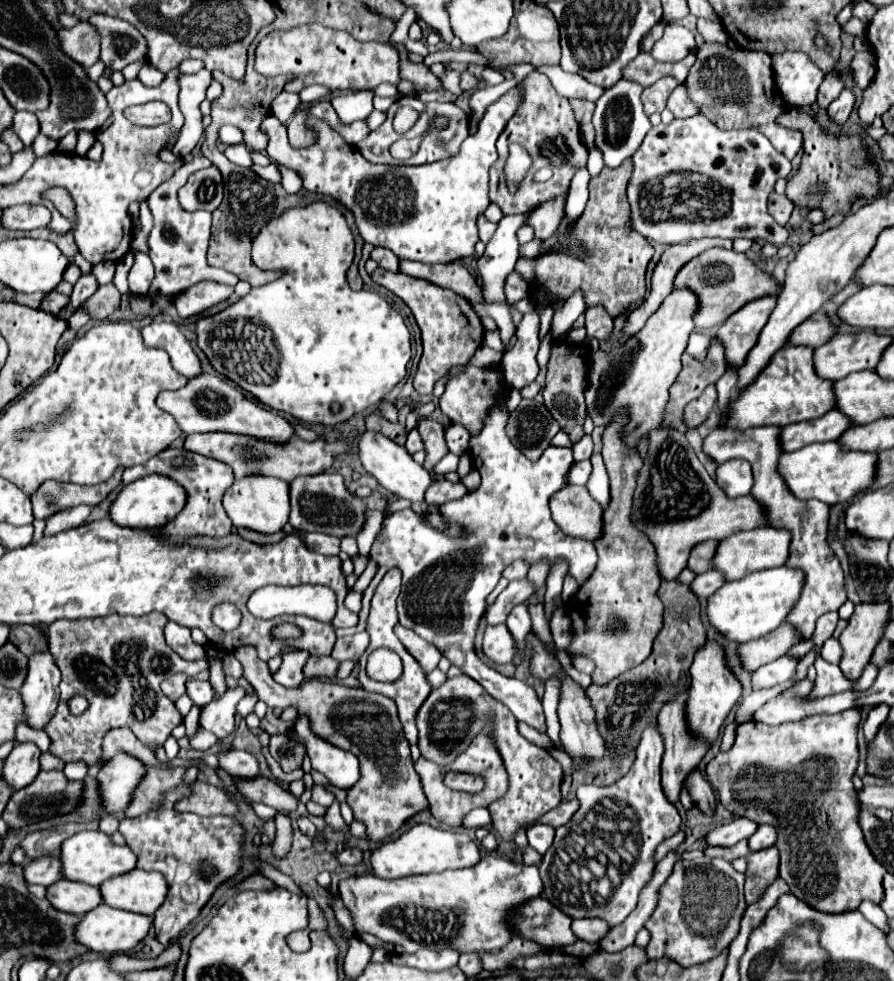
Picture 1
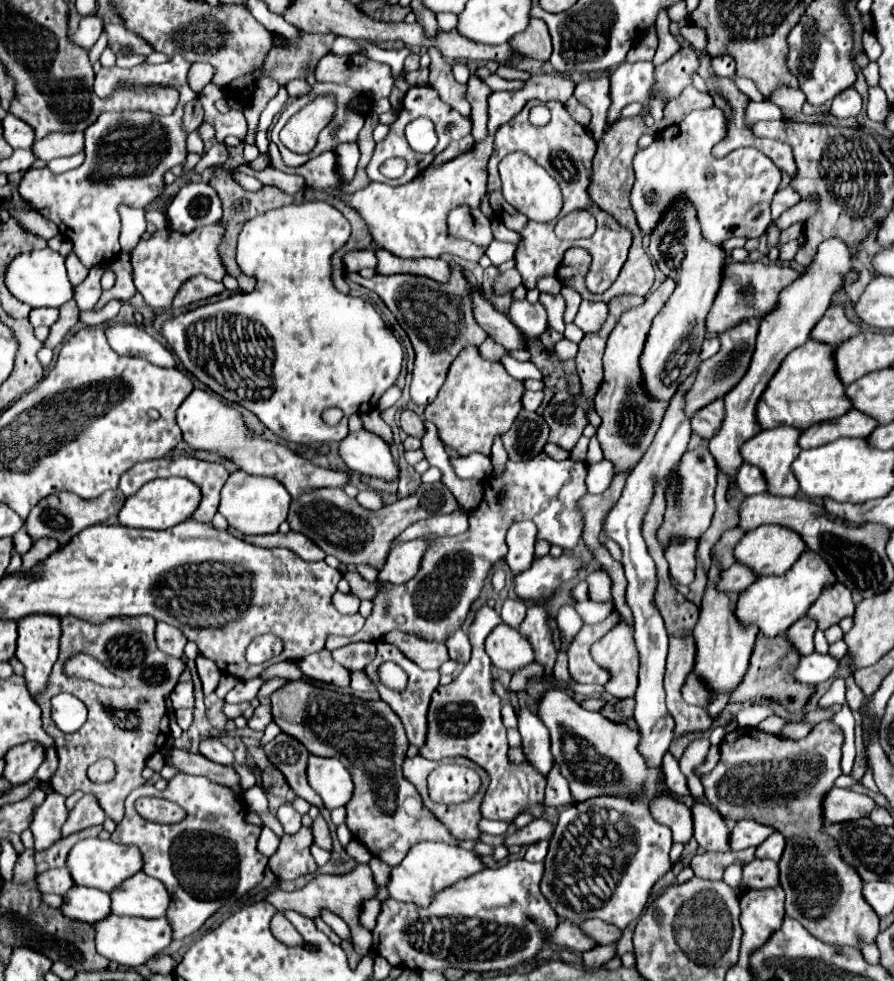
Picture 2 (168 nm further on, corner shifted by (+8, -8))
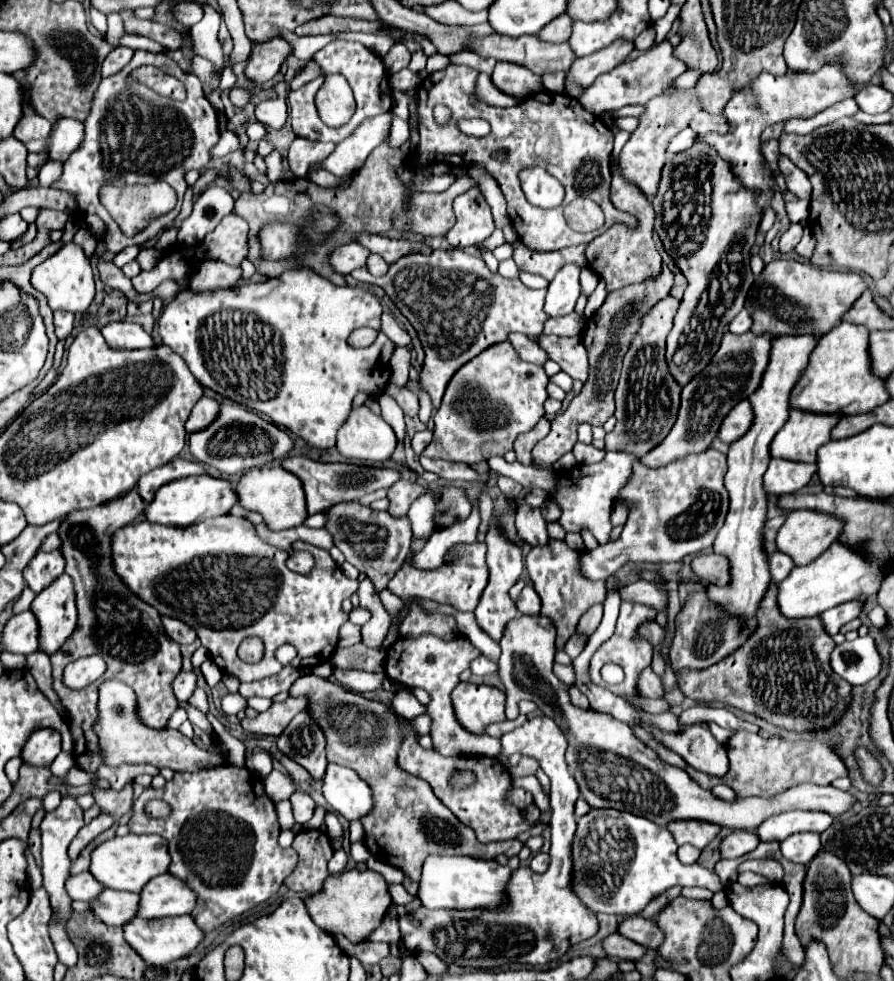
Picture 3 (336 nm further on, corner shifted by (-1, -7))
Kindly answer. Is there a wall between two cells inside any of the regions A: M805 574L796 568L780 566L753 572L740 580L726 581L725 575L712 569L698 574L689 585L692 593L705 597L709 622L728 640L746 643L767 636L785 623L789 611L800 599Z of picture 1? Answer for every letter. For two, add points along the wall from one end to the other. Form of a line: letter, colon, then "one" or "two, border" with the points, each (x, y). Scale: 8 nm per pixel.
A: two, border (727, 582), (717, 590), (708, 599)

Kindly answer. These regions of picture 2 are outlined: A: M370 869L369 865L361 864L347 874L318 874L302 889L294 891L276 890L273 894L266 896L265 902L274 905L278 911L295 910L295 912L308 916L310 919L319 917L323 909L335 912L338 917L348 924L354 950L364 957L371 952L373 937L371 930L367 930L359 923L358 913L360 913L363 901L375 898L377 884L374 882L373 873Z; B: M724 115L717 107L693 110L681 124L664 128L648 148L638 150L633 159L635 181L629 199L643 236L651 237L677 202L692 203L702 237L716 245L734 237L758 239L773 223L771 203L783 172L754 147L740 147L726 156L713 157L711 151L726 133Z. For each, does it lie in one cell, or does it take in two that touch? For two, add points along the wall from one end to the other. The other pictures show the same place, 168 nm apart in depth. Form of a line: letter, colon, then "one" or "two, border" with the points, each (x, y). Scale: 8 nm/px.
A: one
B: one

